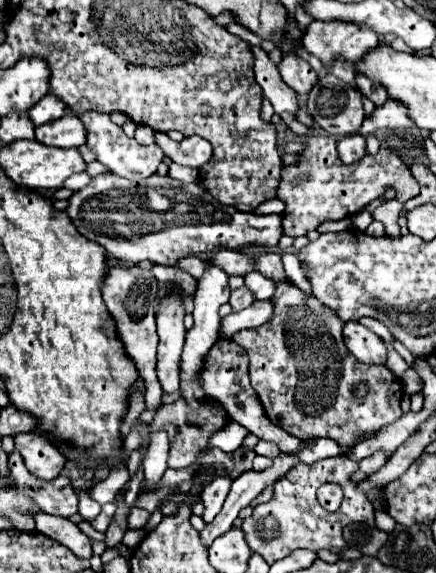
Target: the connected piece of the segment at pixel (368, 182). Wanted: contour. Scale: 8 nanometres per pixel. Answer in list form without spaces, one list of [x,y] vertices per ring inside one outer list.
[[[308,135],[304,139],[304,149],[296,163],[282,167],[280,187],[276,197],[284,201],[284,235],[298,237],[316,229],[324,221],[338,221],[352,217],[362,211],[368,203],[384,197],[386,189],[394,189],[396,199],[406,203],[420,191],[418,181],[412,177],[408,165],[392,151],[380,149],[376,155],[364,155],[358,163],[344,165],[336,153],[334,137]]]

